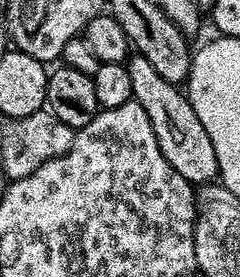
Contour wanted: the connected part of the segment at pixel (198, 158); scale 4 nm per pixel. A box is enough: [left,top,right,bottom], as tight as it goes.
[127,53,219,185]

